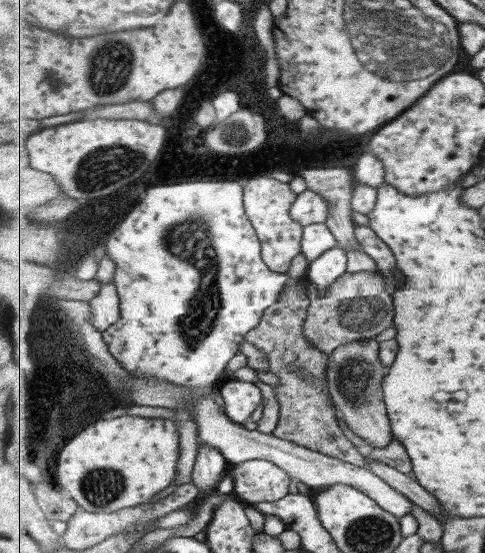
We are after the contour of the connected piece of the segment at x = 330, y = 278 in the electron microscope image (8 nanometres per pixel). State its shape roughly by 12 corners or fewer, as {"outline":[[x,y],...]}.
{"outline":[[337,246],[310,263],[306,280],[319,292],[347,272],[346,250]]}

